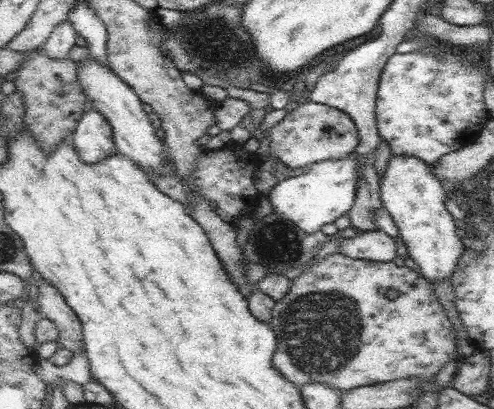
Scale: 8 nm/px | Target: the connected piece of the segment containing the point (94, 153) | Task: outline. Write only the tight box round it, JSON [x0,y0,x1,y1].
[71,107,117,165]

